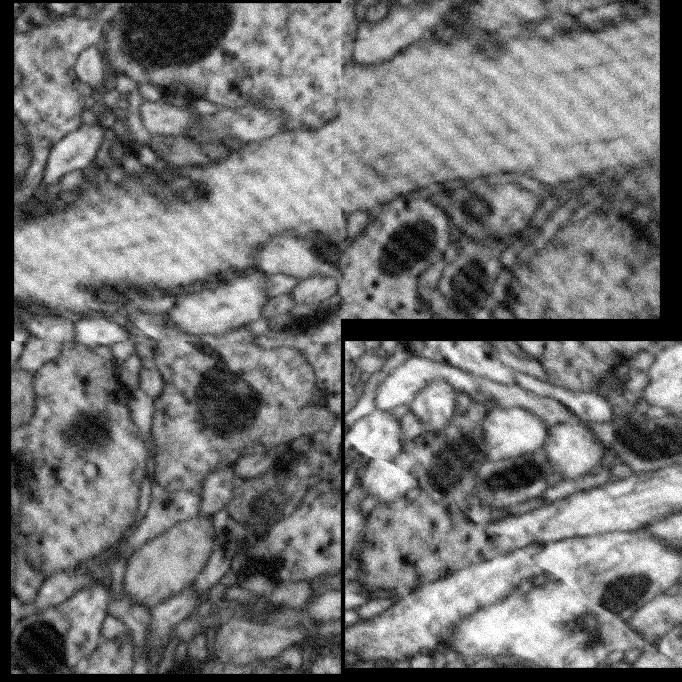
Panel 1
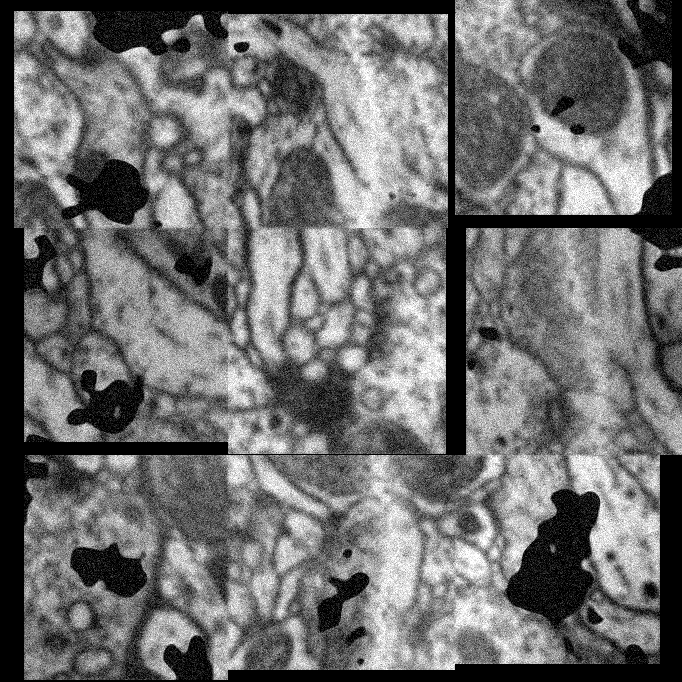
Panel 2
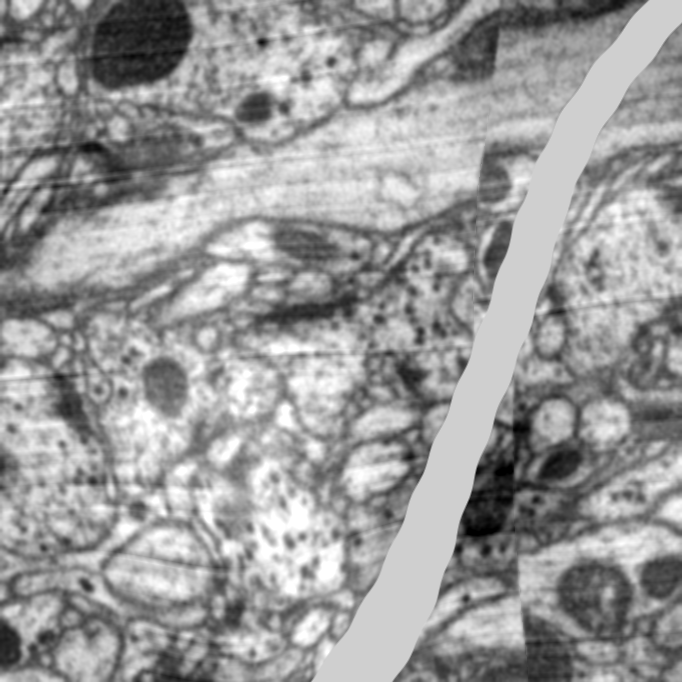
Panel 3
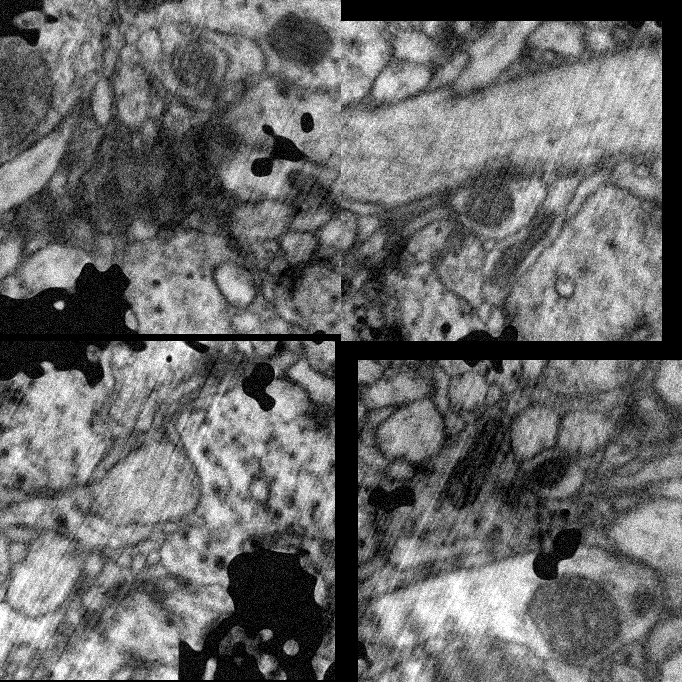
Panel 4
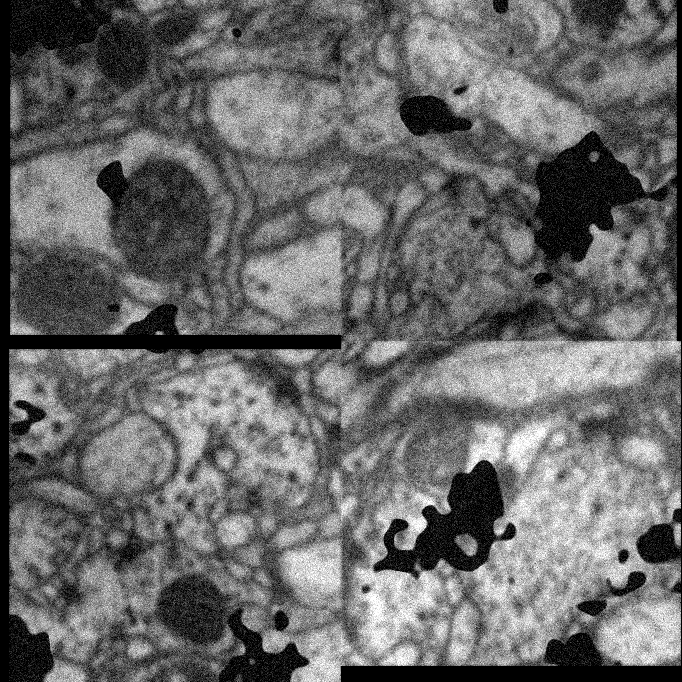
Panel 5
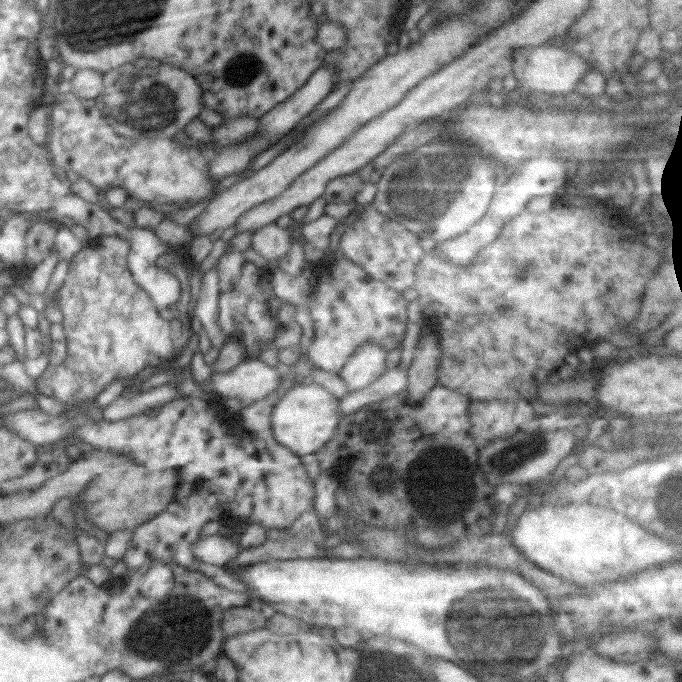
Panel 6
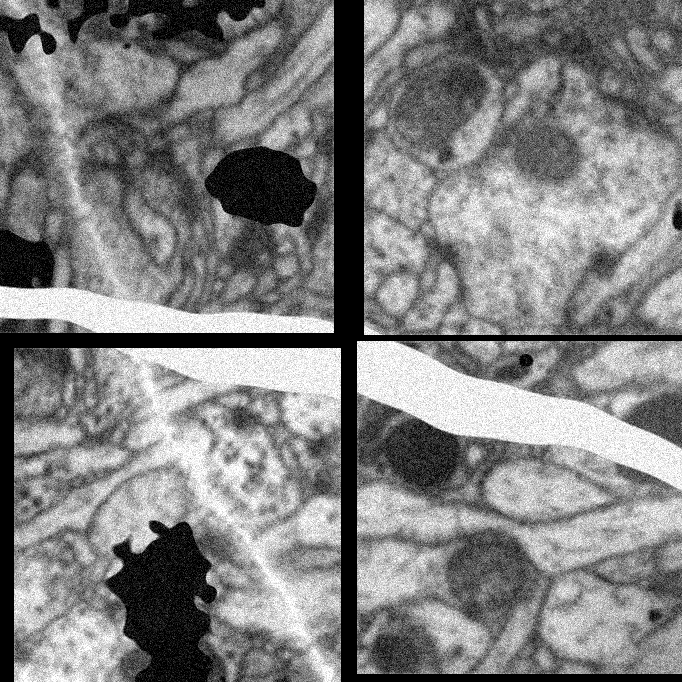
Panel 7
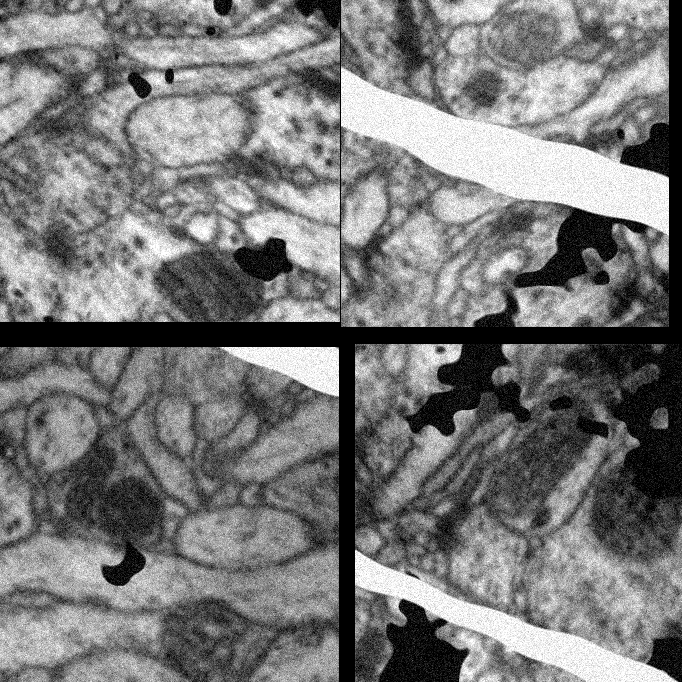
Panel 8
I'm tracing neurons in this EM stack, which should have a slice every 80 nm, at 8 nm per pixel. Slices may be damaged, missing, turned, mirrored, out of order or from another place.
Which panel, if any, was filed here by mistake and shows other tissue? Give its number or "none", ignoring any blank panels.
2

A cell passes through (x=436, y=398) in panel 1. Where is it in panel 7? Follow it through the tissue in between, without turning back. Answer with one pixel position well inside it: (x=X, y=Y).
(x=396, y=296)

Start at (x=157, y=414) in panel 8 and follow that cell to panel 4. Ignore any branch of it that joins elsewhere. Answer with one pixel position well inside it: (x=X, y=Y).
(x=537, y=430)

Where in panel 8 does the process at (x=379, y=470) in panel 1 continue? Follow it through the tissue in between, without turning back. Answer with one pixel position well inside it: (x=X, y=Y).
(x=56, y=433)

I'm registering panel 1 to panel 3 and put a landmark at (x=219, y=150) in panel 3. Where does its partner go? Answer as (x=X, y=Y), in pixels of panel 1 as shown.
(x=256, y=146)

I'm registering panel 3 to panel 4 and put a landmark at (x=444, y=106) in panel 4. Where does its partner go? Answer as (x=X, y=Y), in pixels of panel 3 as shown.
(x=416, y=113)

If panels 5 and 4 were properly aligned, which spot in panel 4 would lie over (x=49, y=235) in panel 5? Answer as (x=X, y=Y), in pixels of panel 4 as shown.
(x=468, y=627)

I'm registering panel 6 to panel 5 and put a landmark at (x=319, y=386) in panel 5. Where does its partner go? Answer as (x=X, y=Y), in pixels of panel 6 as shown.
(x=272, y=430)

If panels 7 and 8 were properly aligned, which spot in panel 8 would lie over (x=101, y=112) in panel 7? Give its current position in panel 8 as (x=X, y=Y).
(x=542, y=127)

